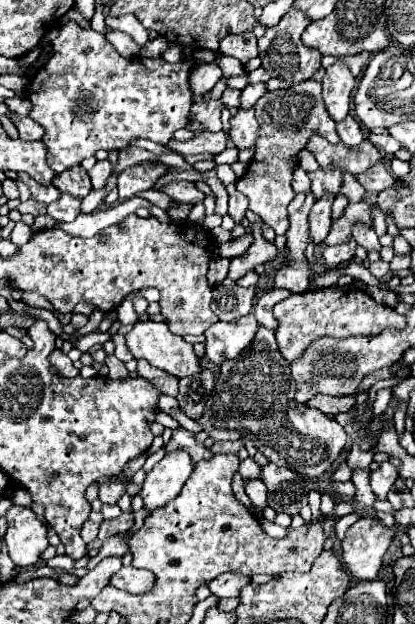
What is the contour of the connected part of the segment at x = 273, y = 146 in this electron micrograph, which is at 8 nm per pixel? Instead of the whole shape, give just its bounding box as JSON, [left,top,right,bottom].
[236,80,340,234]

